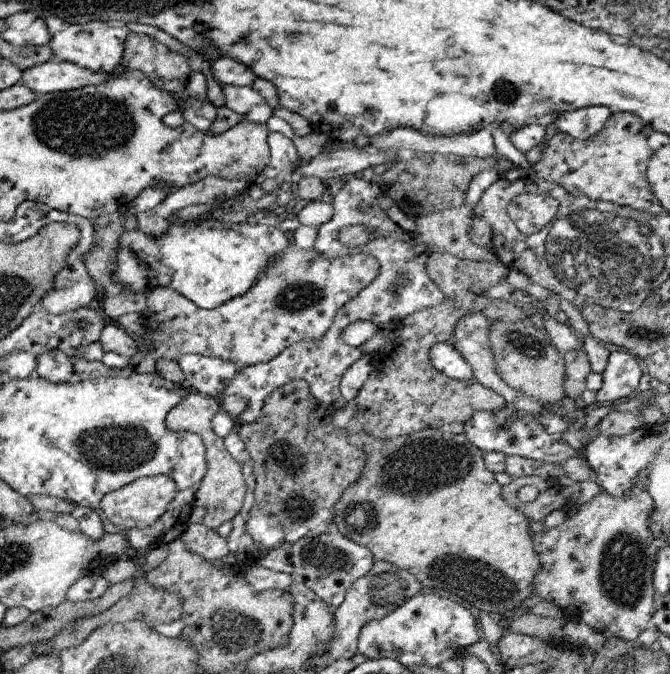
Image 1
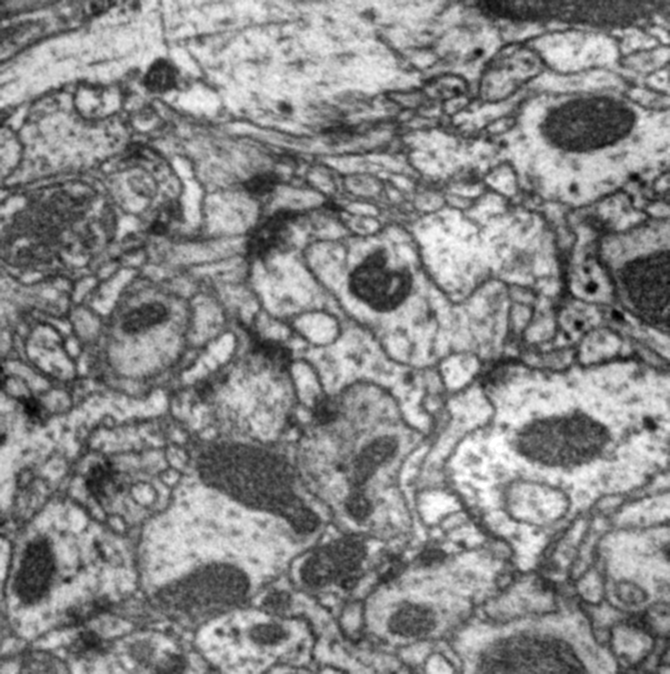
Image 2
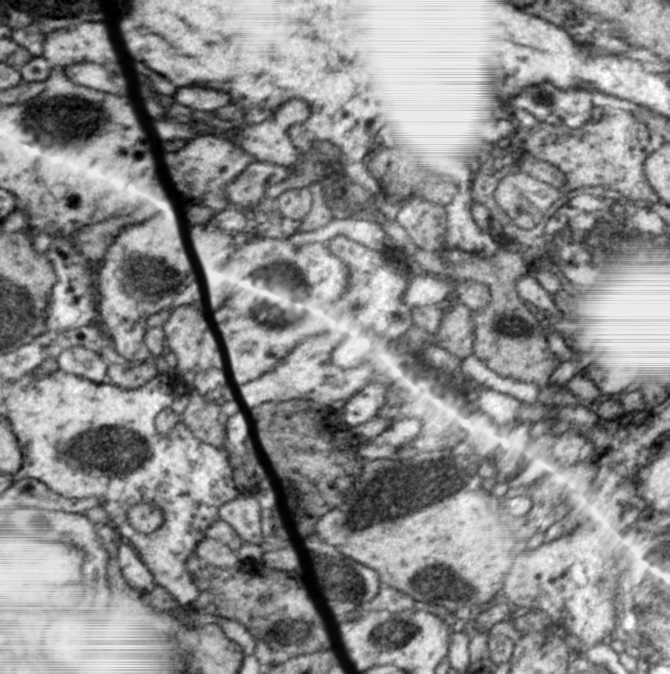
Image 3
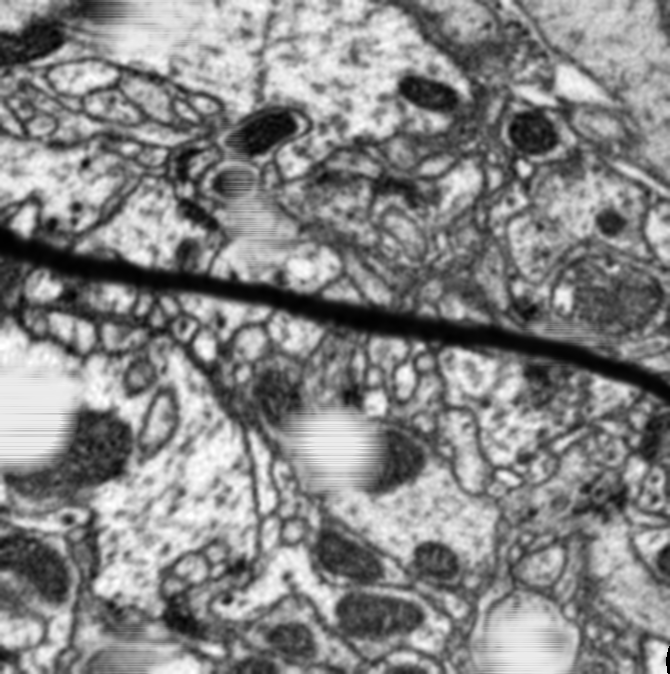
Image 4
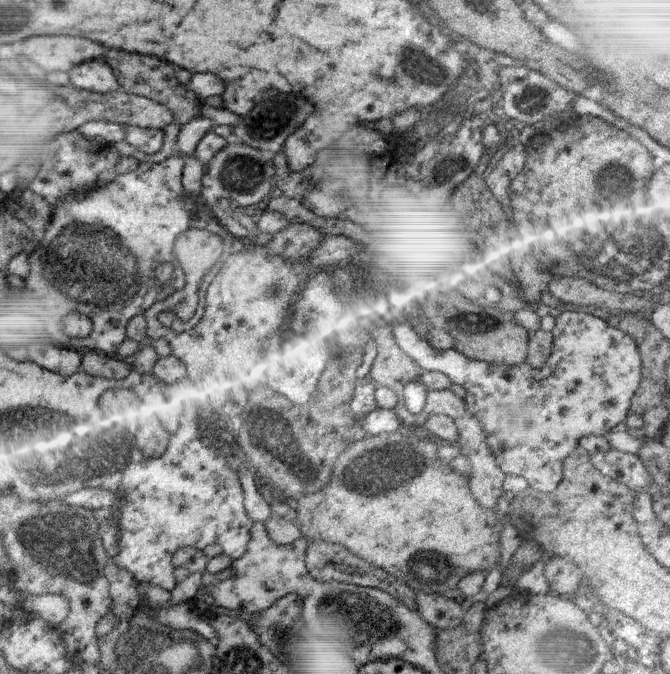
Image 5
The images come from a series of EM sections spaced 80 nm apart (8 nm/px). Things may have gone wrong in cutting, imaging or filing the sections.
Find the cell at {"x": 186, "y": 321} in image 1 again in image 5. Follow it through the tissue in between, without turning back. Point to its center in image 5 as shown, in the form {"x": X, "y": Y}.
{"x": 249, "y": 300}

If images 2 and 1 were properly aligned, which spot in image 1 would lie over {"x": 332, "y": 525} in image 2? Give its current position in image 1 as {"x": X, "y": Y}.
{"x": 328, "y": 520}

